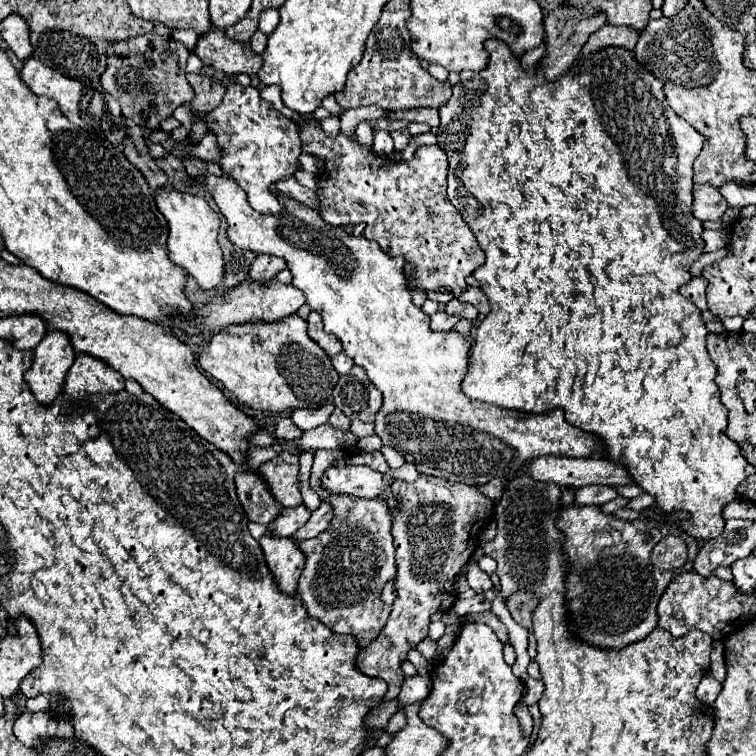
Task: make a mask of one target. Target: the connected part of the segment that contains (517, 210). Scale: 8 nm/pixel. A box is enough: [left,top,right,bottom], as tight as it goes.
[438,39,754,539]

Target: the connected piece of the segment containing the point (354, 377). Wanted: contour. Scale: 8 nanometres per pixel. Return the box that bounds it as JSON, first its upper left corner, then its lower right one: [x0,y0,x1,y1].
[334,367,382,423]

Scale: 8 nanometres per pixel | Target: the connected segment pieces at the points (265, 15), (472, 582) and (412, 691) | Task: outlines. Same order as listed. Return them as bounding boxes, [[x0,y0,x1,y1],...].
[[258,9,278,35],[466,559,492,593],[398,675,430,709]]

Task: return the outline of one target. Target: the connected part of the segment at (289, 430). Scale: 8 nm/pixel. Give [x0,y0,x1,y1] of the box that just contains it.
[276,417,302,439]

